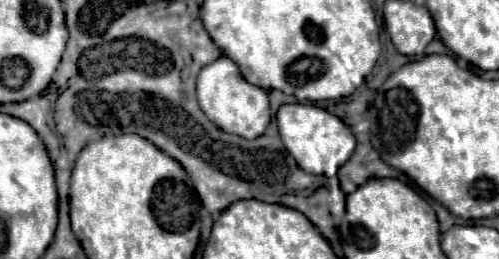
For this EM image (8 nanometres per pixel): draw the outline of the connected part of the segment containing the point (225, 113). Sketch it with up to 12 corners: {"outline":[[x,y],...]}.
{"outline":[[221,56],[197,76],[205,116],[225,132],[257,138],[269,96]]}

